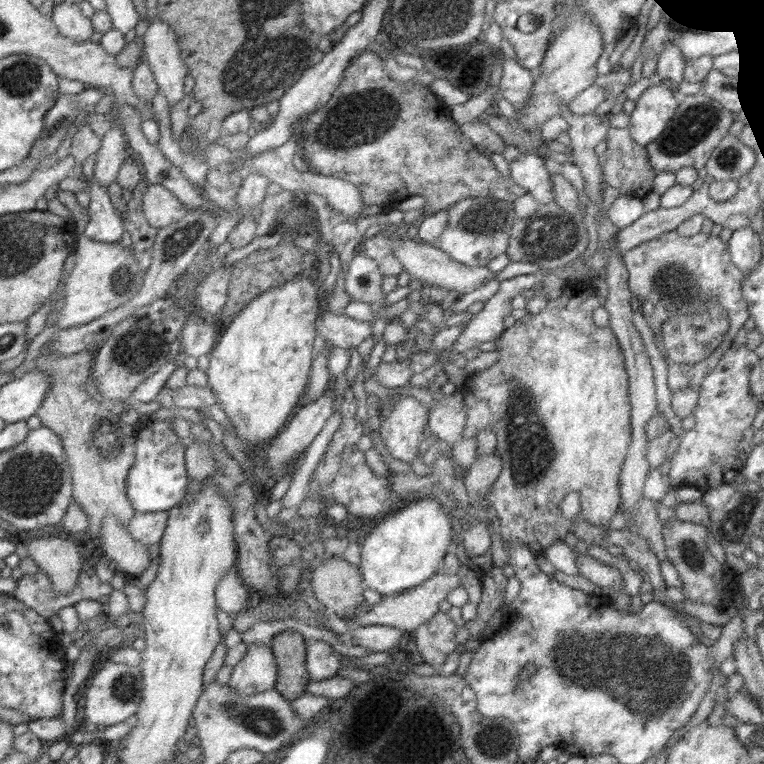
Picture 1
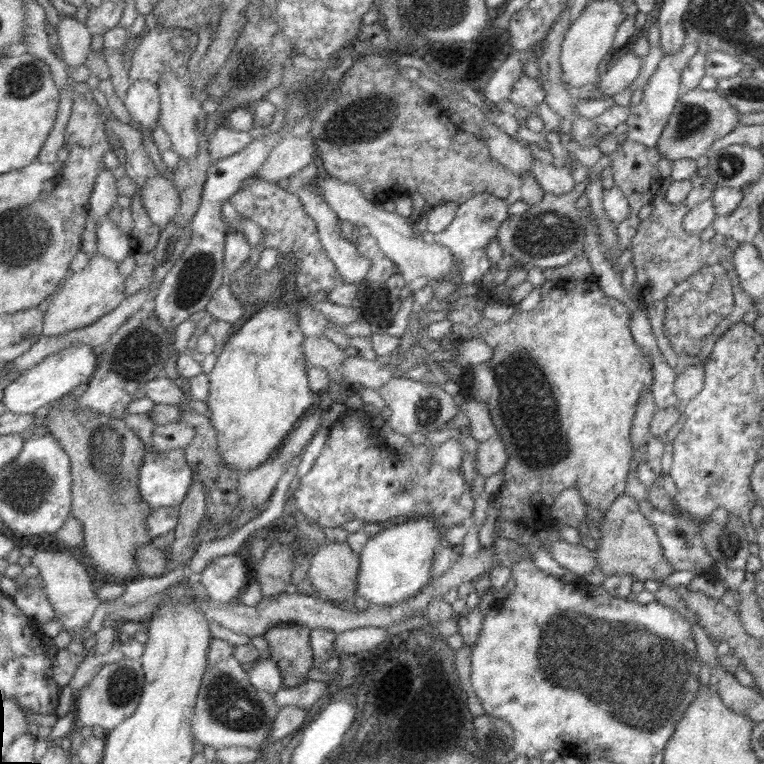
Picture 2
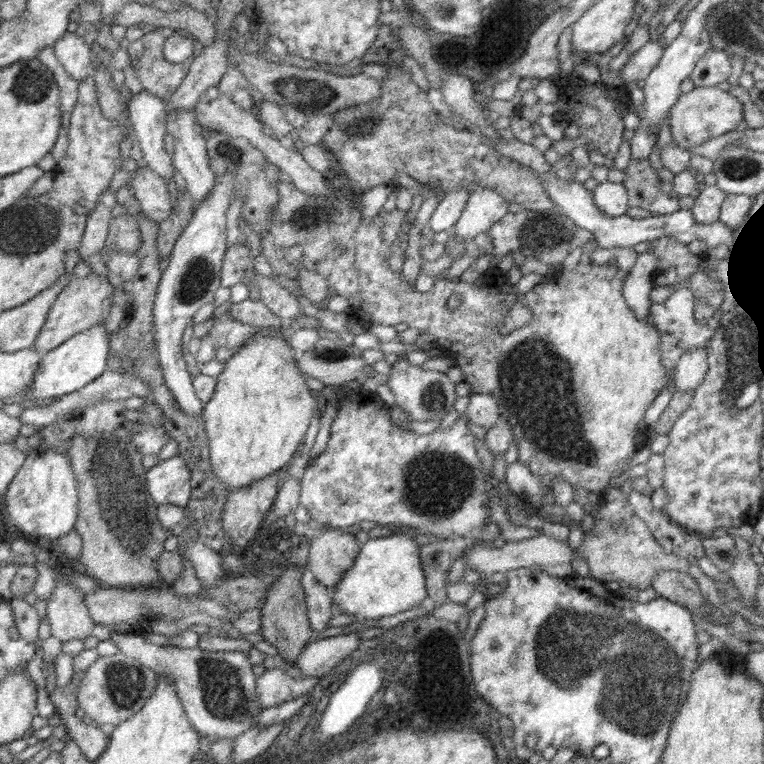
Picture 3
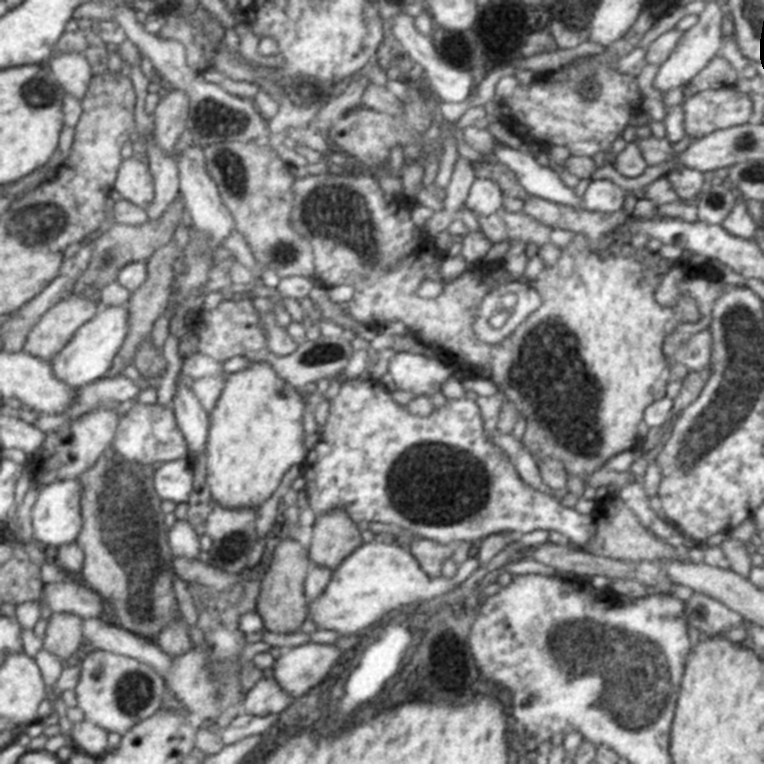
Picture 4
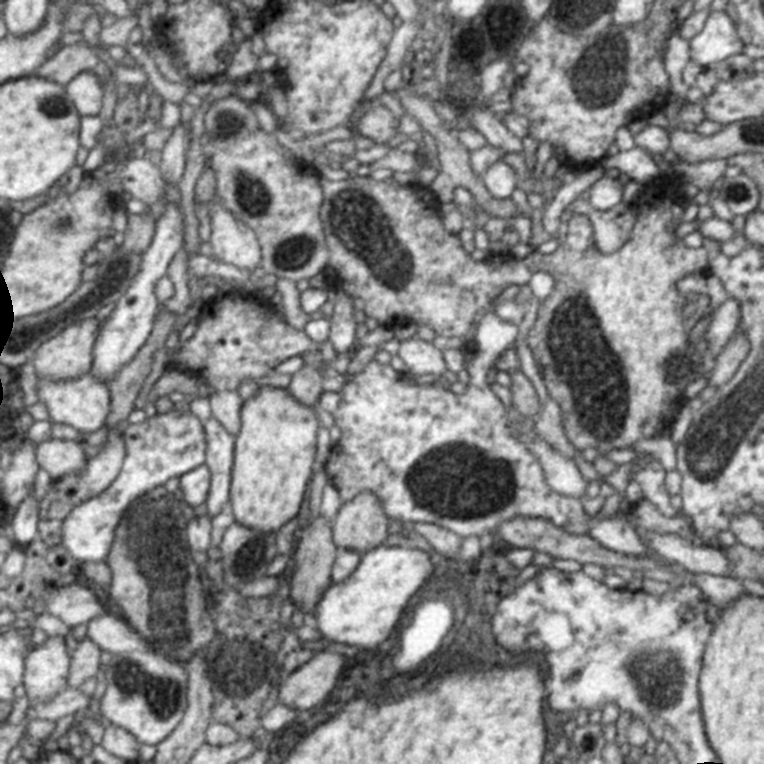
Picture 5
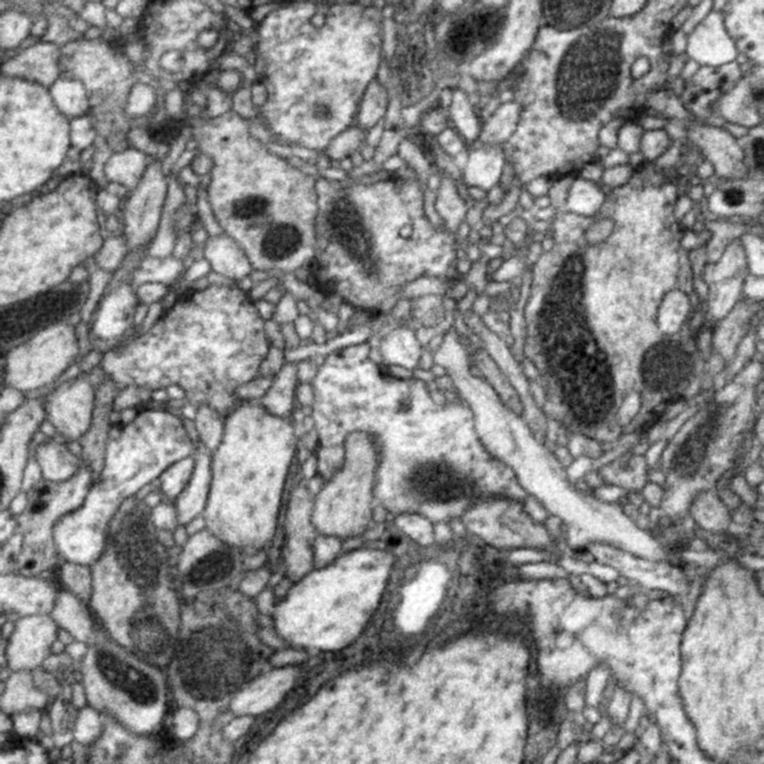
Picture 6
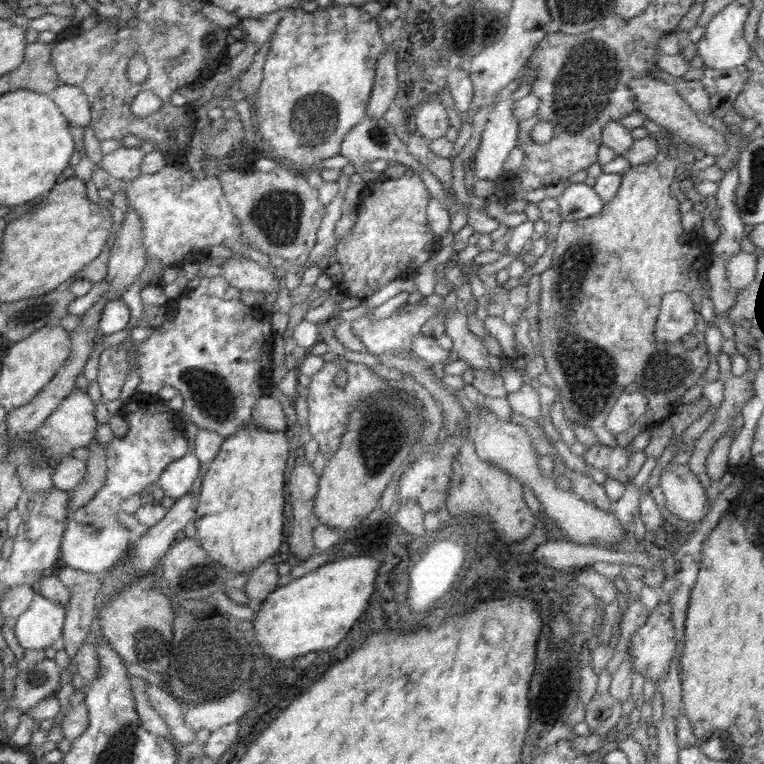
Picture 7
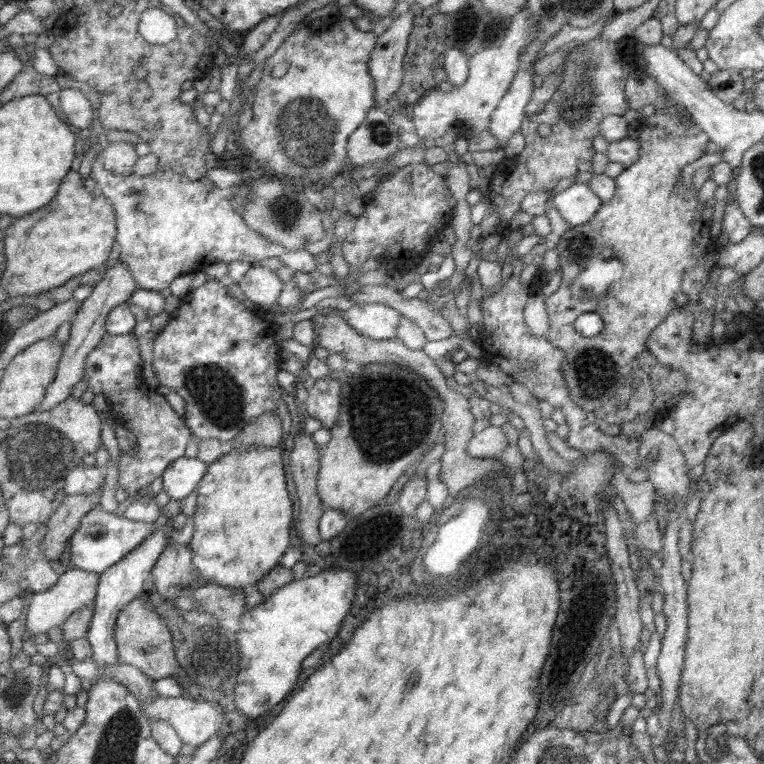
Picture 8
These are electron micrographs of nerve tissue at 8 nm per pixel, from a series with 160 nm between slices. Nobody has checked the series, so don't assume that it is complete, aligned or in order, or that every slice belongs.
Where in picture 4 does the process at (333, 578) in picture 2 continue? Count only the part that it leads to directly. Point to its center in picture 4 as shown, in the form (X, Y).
(335, 536)

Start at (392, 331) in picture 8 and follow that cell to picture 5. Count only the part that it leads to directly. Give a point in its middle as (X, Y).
(422, 358)

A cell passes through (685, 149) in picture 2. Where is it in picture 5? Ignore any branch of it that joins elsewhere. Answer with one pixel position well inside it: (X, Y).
(732, 101)

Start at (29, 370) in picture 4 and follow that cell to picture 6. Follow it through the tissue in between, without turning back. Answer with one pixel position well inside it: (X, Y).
(72, 408)

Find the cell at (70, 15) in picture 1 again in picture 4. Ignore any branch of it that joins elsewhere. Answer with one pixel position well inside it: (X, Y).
(74, 70)

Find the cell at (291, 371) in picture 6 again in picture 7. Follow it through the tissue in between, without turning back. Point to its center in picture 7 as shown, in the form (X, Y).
(267, 414)

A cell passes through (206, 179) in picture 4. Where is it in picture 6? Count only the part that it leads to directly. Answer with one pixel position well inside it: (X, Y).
(226, 258)

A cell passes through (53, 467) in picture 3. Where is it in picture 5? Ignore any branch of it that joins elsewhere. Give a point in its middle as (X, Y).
(171, 444)

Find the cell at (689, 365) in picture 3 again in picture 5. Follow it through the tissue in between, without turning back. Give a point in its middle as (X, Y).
(724, 323)

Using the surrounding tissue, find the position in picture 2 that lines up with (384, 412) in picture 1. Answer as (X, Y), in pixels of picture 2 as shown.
(384, 412)

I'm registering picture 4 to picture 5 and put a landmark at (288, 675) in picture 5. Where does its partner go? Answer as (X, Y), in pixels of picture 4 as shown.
(261, 673)

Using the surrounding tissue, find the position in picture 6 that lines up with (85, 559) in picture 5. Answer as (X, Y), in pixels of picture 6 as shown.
(64, 552)

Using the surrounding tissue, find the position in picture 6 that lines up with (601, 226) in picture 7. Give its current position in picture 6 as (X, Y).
(601, 222)

